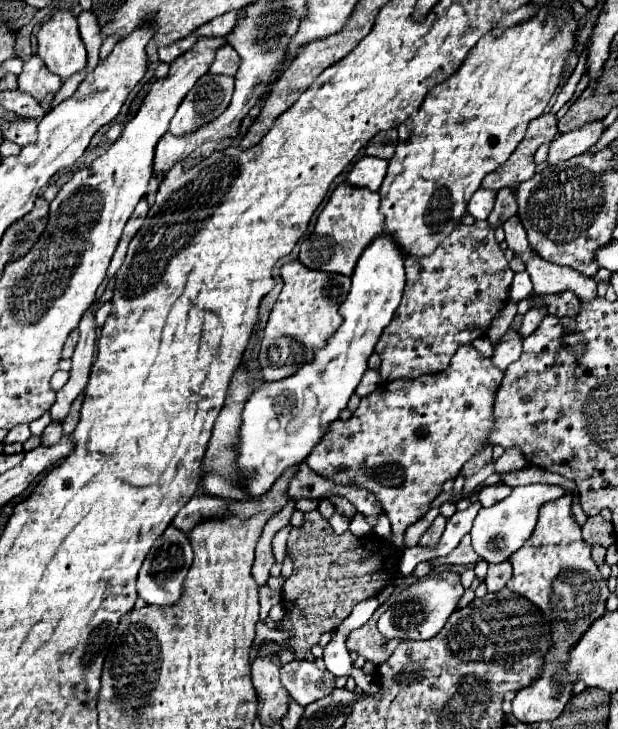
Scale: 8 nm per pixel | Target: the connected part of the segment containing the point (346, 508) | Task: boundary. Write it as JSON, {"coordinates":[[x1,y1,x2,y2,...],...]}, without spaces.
{"coordinates":[[327,496,327,498,329,498,335,506,339,506,339,508,341,508,341,512,343,512,349,520,355,516,355,512,357,512,357,510,355,510,355,506,353,506,353,504,349,504,345,498,339,498,339,496]]}

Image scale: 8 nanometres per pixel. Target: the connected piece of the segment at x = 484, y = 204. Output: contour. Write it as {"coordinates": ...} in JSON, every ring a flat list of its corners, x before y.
{"coordinates":[[479,188,479,190,471,196,471,200,469,200,469,204,467,204,467,212,469,212,475,220,487,220,487,216,489,216,491,210,493,210,495,196,497,196,495,190,483,190,483,188]]}

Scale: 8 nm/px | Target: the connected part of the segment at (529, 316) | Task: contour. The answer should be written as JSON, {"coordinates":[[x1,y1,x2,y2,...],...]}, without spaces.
{"coordinates":[[543,304,541,306,531,306,529,310,527,310,527,314,523,316,523,326,521,326,521,334,523,336,529,336,537,326,539,326,539,322,543,320,543,316,545,316,545,312,547,312,547,308,543,308]]}

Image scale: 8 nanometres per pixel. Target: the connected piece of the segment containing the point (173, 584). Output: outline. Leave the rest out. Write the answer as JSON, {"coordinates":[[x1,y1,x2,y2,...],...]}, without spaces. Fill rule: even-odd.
{"coordinates":[[169,526,157,540,157,544,151,548,151,552,147,554,147,560,141,566,139,578,137,578,137,594,139,598,143,598,147,604,175,604,181,596,181,582,189,570,193,562,193,550,191,544,187,540,187,536,183,532,179,532,177,528]]}

